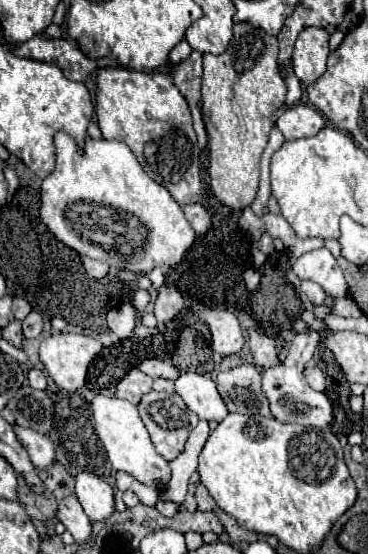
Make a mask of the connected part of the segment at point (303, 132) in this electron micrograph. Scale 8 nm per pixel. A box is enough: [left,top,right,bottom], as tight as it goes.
[277,104,325,140]

